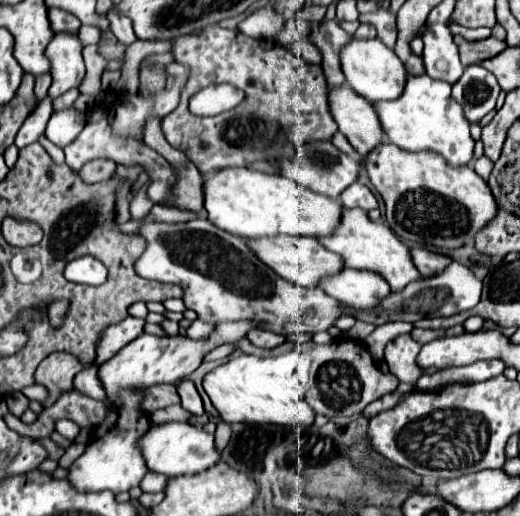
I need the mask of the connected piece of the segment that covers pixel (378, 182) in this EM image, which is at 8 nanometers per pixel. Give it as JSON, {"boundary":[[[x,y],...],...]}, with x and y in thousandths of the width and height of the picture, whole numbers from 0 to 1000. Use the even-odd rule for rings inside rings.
{"boundary":[[[731,277],[723,289],[715,289],[715,297],[708,297],[708,304],[700,304],[700,324],[715,359],[742,393],[742,428],[750,444],[777,467],[796,467],[815,479],[877,483],[892,475],[892,463],[900,455],[912,459],[919,444],[927,444],[931,432],[938,432],[954,417],[954,390],[935,351],[923,347],[923,339],[904,320],[869,328],[869,320],[862,320],[842,297],[831,293],[785,297],[765,281]]]}

